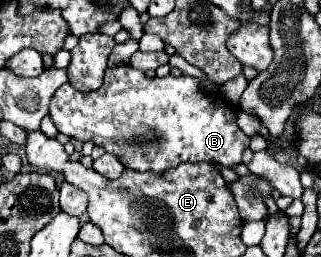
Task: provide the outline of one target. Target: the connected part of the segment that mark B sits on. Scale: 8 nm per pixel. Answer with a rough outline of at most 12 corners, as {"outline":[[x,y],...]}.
{"outline":[[108,68],[50,102],[126,168],[234,168],[250,138],[198,78]]}

